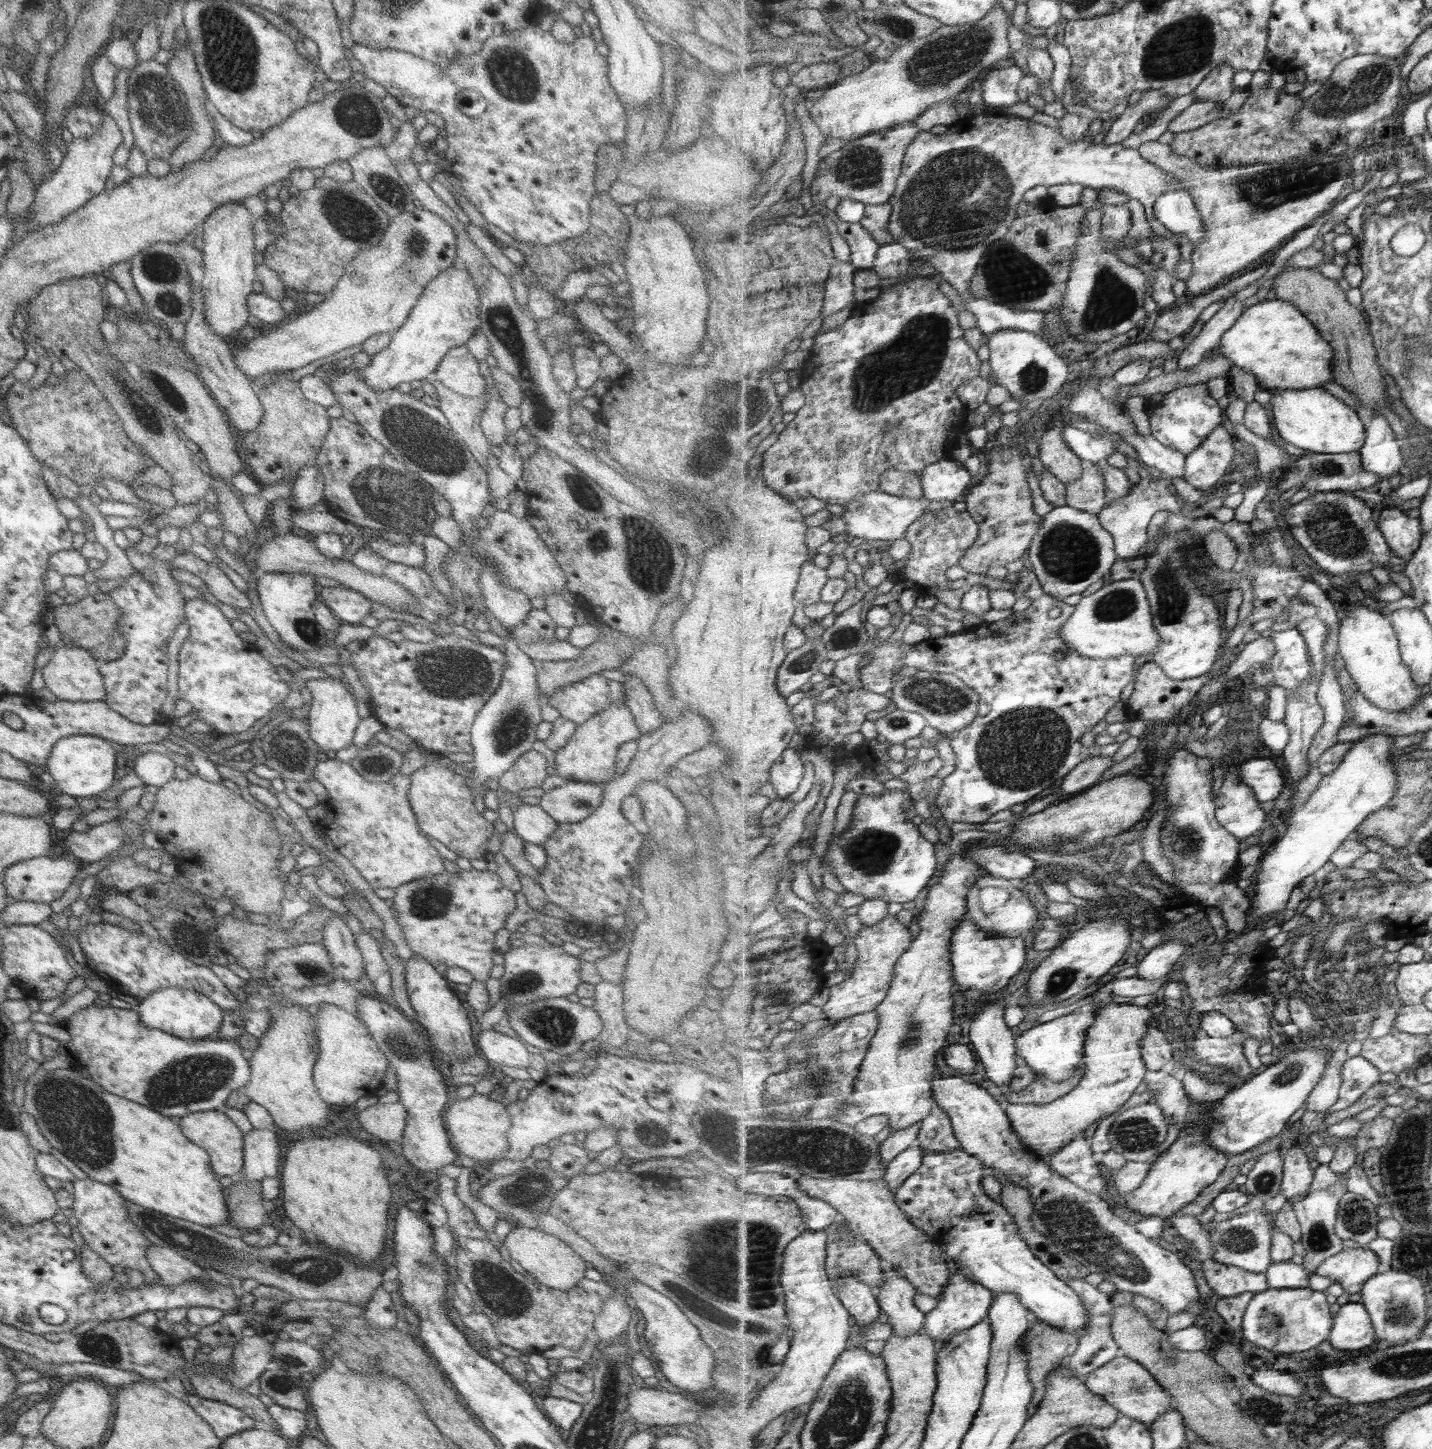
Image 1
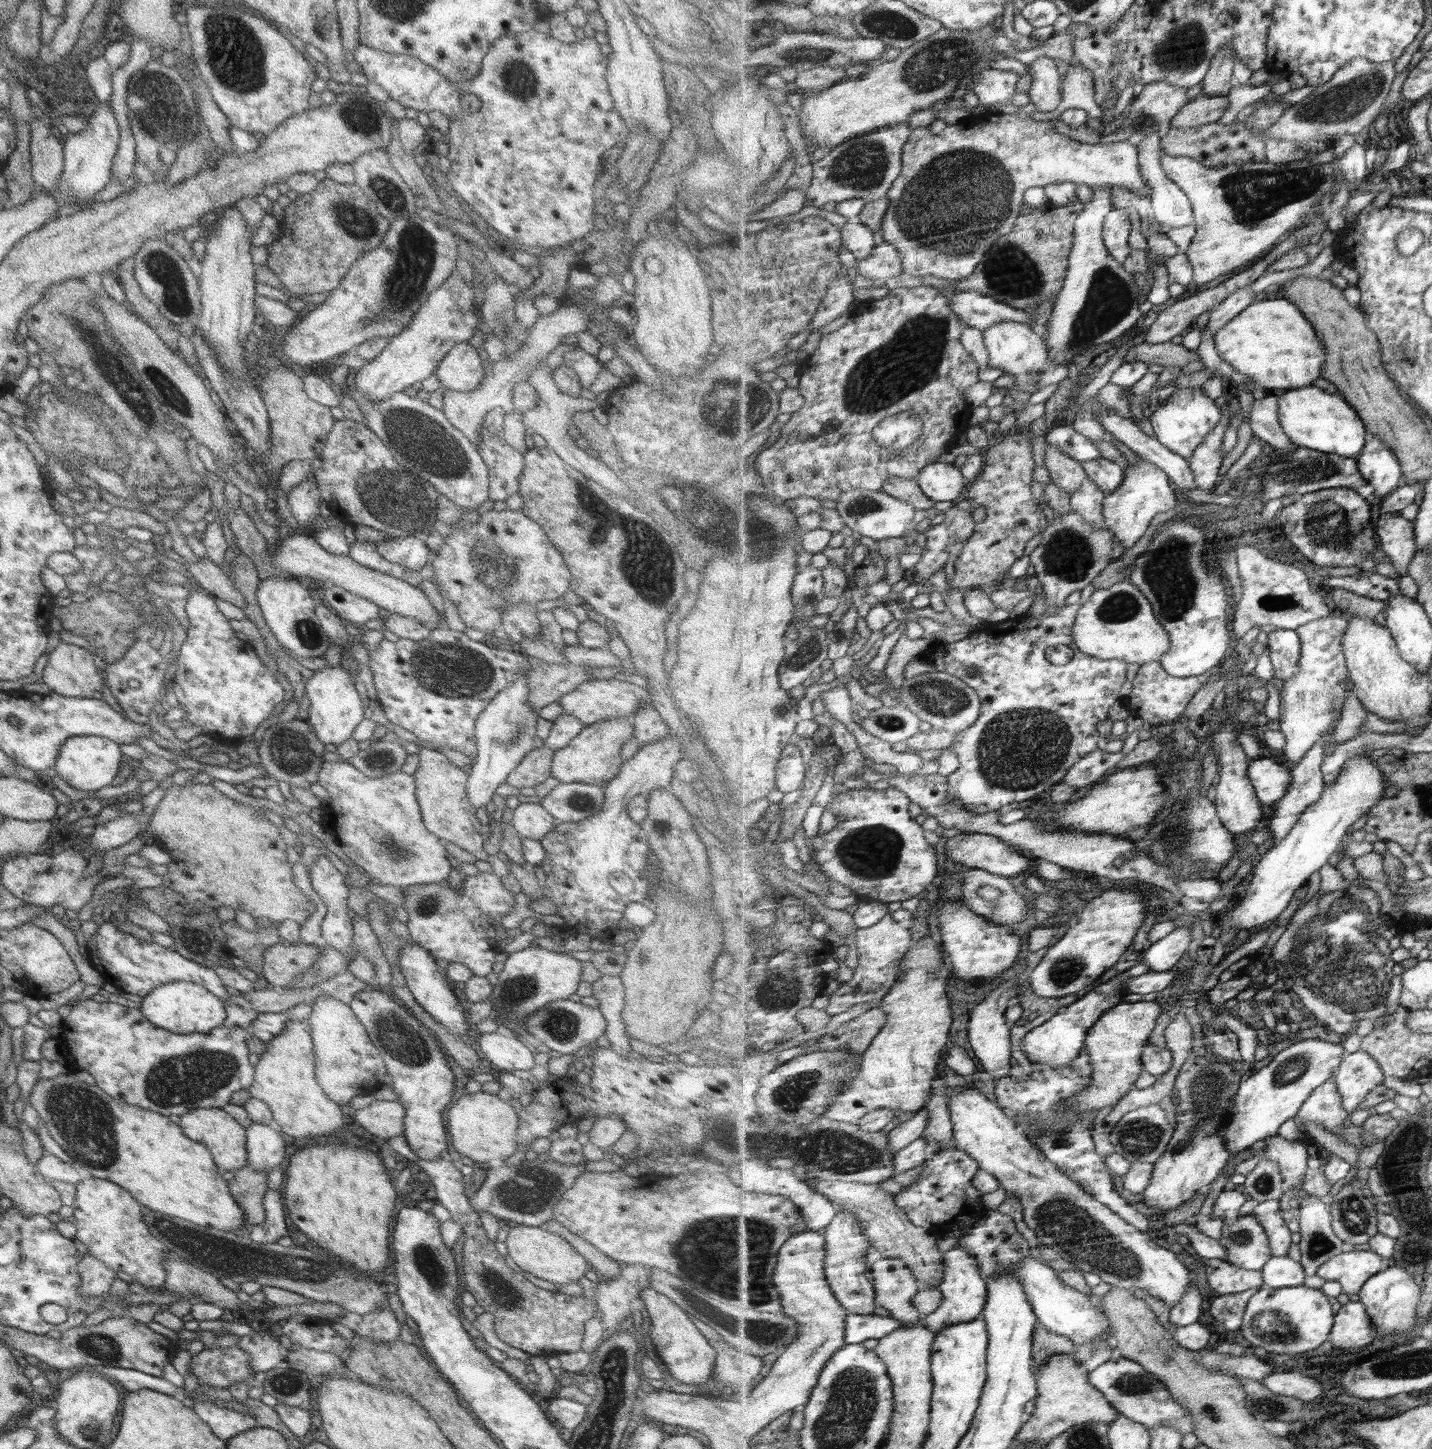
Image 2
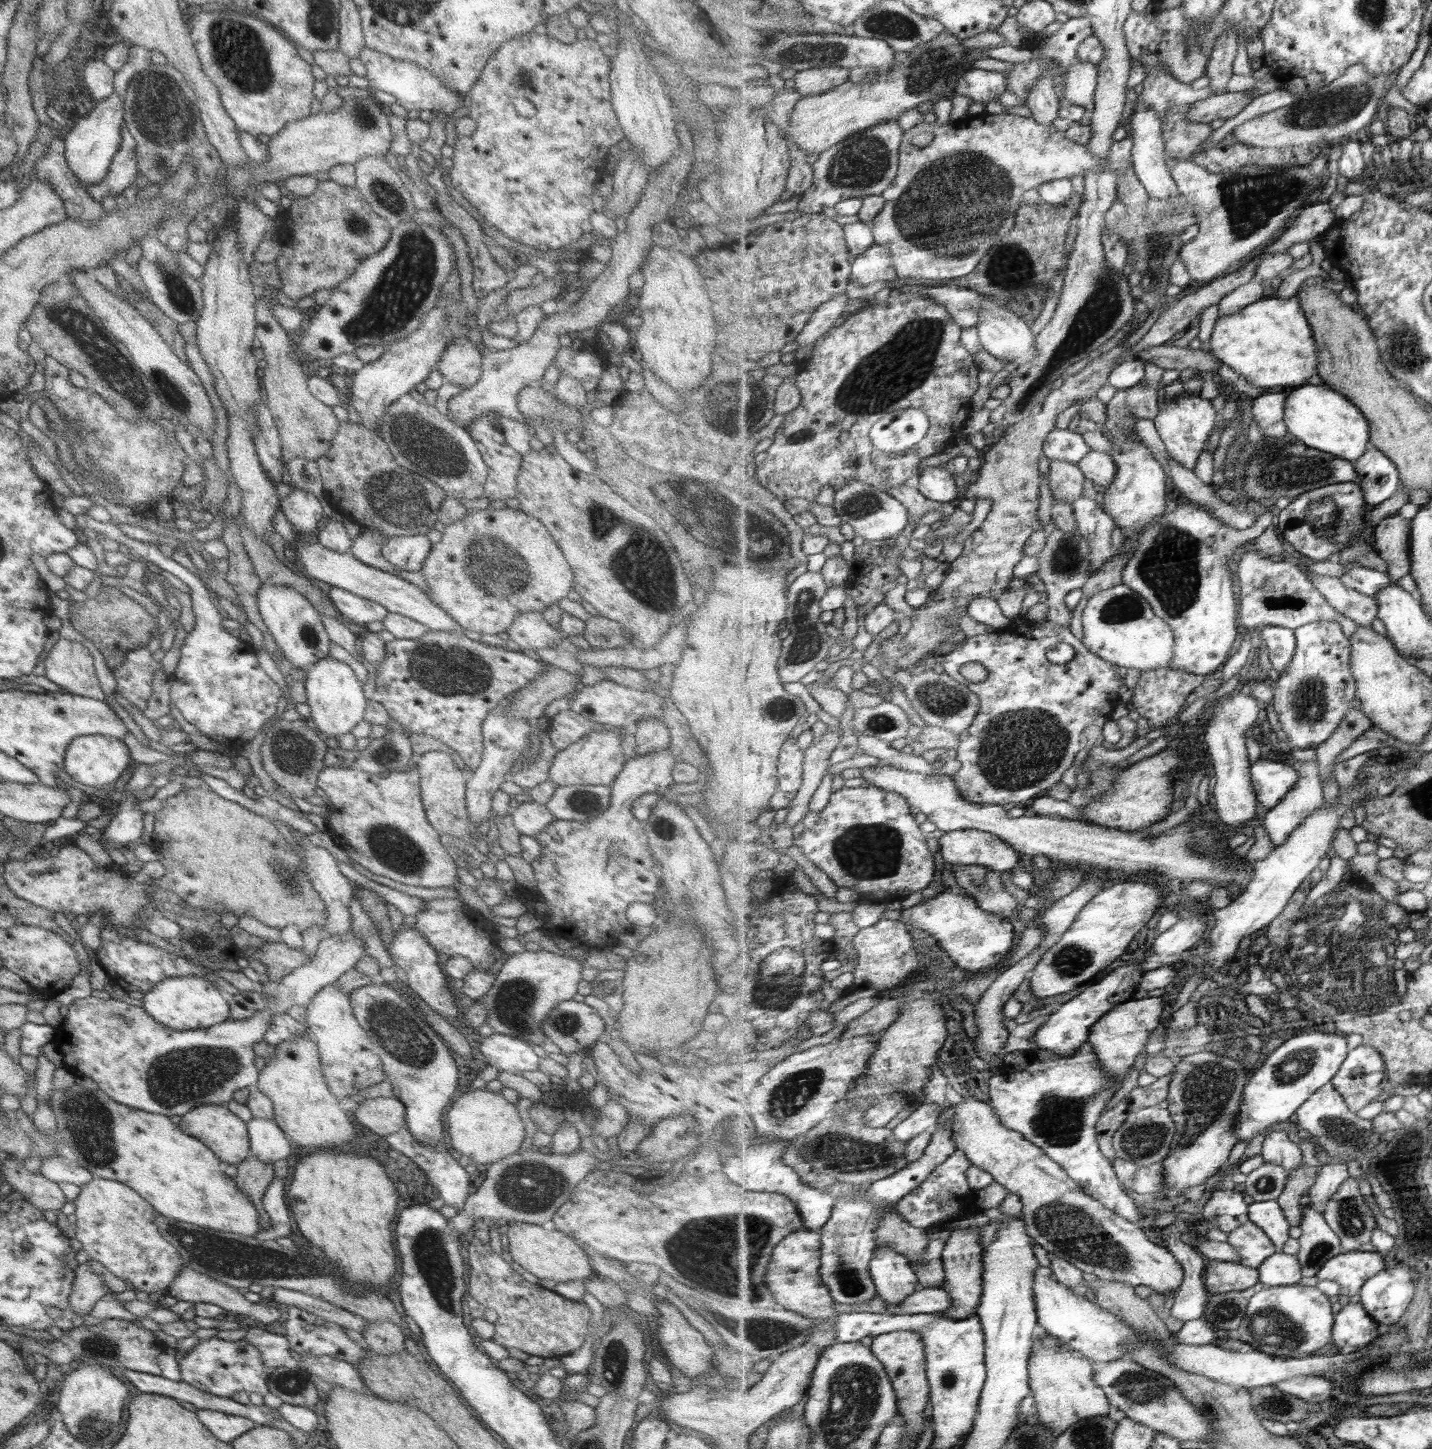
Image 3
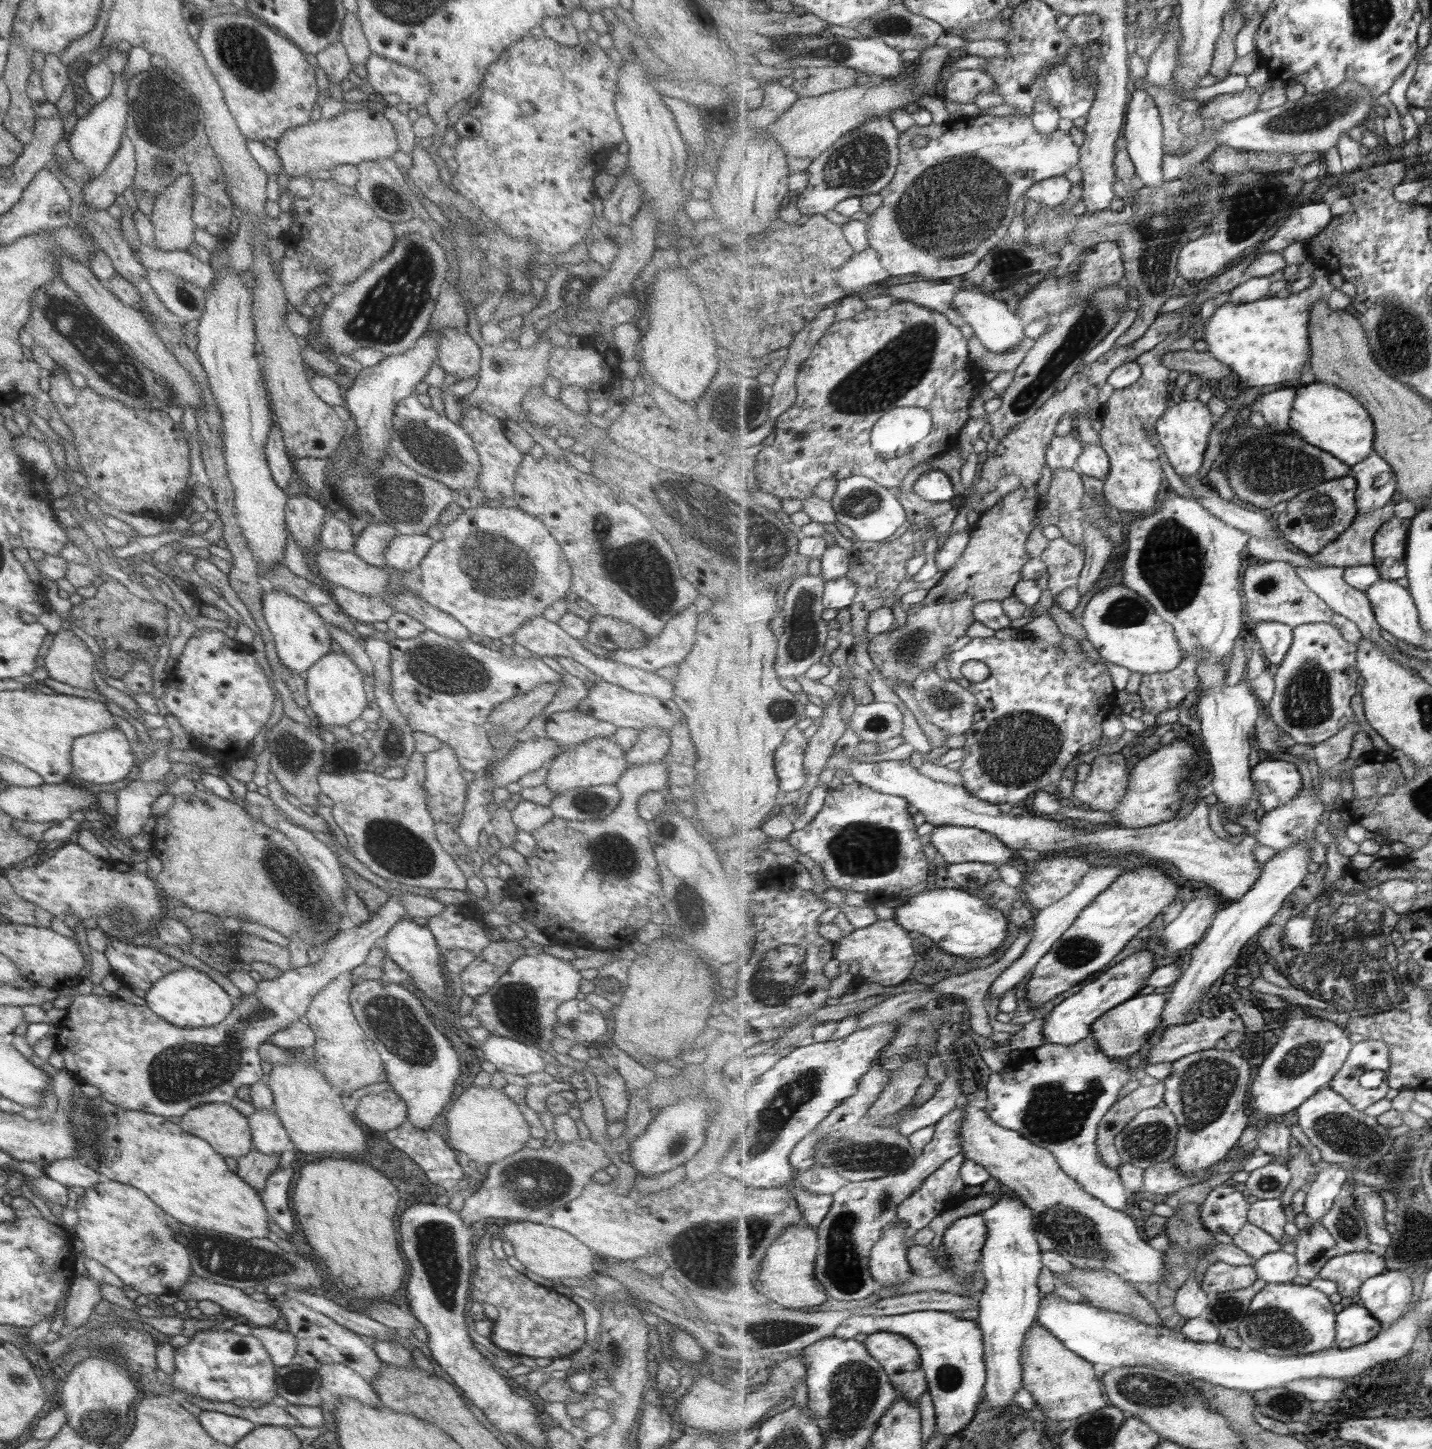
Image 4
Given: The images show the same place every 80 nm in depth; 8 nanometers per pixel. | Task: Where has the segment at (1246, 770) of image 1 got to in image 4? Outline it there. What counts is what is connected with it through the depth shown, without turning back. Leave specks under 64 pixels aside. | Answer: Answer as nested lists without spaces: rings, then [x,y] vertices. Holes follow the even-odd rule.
[[[1275,757],[1257,764],[1252,769],[1252,780],[1266,811],[1289,804],[1305,788],[1303,774],[1294,760],[1287,762]]]

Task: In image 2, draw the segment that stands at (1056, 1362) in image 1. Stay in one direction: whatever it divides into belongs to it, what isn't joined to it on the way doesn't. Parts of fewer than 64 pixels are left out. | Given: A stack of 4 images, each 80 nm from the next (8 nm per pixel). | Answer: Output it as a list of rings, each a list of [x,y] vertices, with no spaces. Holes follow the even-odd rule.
[[[1040,1322],[1036,1325],[1034,1331],[1035,1372],[1048,1356],[1056,1354],[1073,1355],[1077,1350],[1076,1344],[1068,1336],[1055,1334]]]

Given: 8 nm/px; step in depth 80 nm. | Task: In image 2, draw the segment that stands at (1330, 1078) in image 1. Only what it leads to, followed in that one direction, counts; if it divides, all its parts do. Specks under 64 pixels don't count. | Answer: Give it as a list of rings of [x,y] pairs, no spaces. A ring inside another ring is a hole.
[[[1333,1078],[1314,1090],[1314,1094],[1303,1104],[1298,1116],[1303,1124],[1307,1121],[1315,1121],[1327,1127],[1327,1131],[1343,1137],[1349,1145],[1362,1150],[1365,1148],[1363,1126],[1347,1128],[1345,1122],[1349,1120],[1349,1115],[1349,1111],[1343,1108],[1343,1100],[1338,1091],[1336,1078]]]

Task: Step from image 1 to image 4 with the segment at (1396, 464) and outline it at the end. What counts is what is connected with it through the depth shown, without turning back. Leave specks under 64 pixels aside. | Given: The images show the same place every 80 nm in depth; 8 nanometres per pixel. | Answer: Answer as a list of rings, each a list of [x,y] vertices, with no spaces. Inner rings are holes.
[[[1376,452],[1353,466],[1352,474],[1358,482],[1358,514],[1381,510],[1398,492],[1396,472]]]

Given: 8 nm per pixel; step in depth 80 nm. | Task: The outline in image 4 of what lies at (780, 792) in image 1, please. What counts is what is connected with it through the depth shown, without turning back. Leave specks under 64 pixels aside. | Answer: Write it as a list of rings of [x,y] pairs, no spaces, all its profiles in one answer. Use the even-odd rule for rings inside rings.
[[[796,726],[785,735],[781,746],[775,751],[775,769],[780,781],[781,793],[795,792],[801,790],[807,782],[807,768],[805,768],[804,759],[807,747],[810,745],[810,739],[805,737],[804,730],[799,730]]]

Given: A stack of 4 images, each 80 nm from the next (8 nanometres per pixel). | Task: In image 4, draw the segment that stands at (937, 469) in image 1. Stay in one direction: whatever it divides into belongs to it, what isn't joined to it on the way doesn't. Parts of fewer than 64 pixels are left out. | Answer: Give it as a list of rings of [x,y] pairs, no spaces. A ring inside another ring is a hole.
[[[933,470],[922,474],[913,485],[913,490],[925,500],[935,503],[949,502],[955,498],[959,489],[948,474],[942,470]]]

